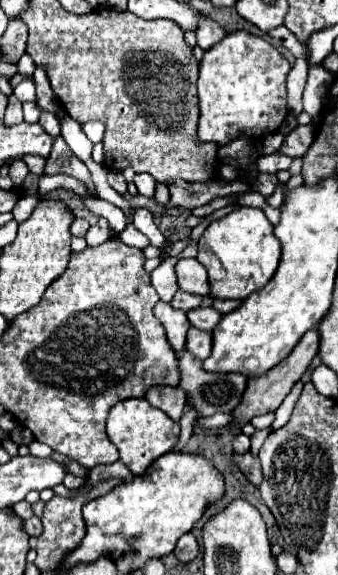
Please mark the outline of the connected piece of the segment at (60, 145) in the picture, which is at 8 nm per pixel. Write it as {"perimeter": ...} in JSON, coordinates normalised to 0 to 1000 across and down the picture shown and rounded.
{"perimeter":[[[175,235],[157,249],[157,263],[151,263],[151,273],[139,277],[133,283],[133,303],[198,303],[210,308],[228,308],[240,315],[257,315],[263,329],[275,329],[275,318],[269,318],[269,304],[251,290],[251,283],[204,259],[204,252],[192,249],[192,242]]]}

